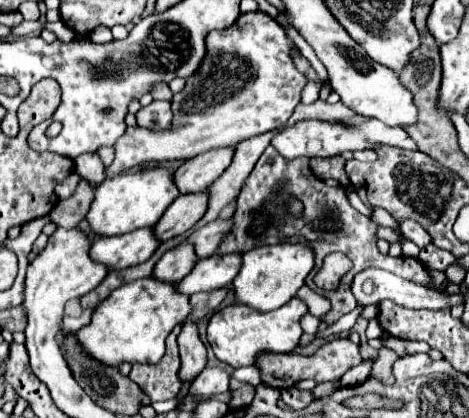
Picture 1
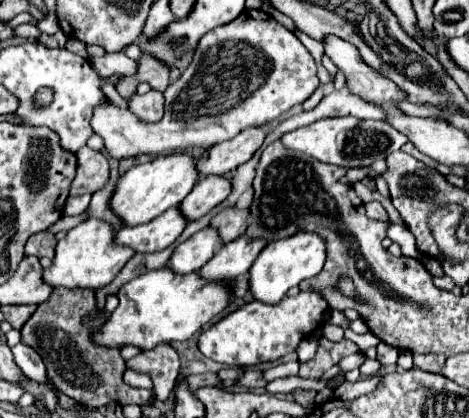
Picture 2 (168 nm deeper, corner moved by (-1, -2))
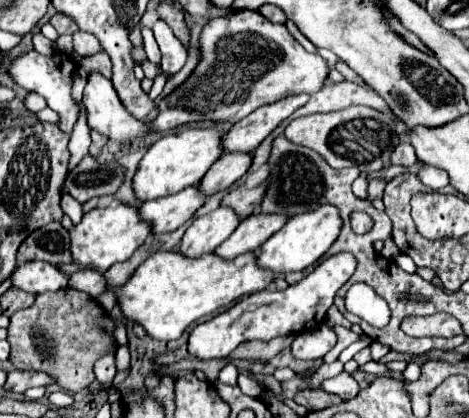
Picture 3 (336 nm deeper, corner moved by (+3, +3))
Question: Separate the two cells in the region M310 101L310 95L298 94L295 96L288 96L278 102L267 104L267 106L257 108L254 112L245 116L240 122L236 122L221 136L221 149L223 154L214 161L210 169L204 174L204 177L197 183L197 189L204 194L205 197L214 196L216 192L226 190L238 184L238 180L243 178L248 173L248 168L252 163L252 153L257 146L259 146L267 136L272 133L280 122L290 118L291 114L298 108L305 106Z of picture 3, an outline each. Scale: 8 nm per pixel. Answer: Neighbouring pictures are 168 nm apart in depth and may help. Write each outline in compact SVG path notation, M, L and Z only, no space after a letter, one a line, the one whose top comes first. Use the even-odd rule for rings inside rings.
M298 94L257 108L221 136L223 153L253 153L280 122L290 118L294 111L305 106L308 101L310 95Z
M223 153L214 161L204 177L197 183L197 189L205 197L226 190L238 184L238 180L248 173L252 163L252 153Z

